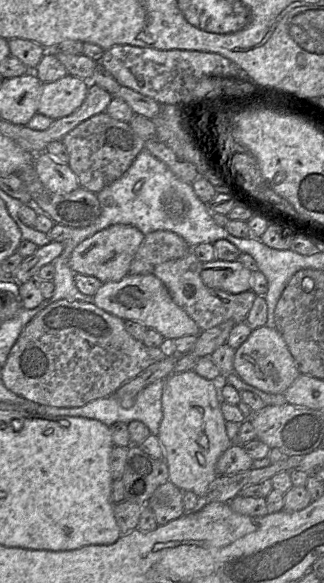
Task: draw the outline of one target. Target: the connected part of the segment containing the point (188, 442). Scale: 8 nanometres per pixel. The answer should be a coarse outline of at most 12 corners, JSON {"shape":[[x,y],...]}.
{"shape":[[165,379],[157,437],[168,479],[203,496],[232,445],[220,381]]}

